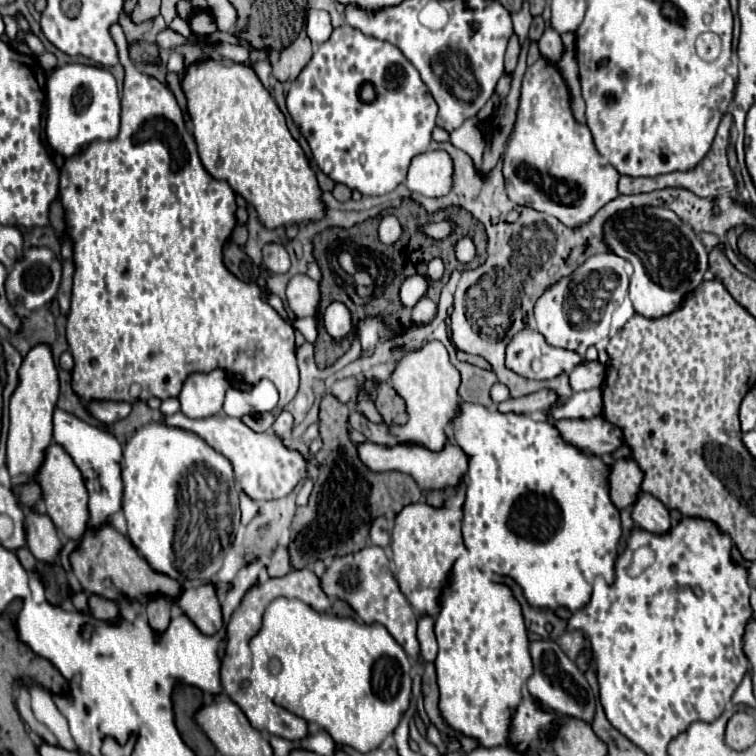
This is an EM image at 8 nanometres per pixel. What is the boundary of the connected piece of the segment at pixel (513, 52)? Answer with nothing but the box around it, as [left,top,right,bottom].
[505,35,519,75]

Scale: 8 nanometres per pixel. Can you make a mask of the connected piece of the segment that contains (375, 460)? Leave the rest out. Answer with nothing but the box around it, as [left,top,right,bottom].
[359,441,465,489]

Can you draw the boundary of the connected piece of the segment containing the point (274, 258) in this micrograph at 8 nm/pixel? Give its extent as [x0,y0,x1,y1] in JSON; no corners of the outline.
[263,243,289,273]

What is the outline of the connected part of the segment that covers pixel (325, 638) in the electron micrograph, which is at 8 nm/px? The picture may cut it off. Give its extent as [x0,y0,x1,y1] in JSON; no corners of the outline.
[251,597,411,753]

